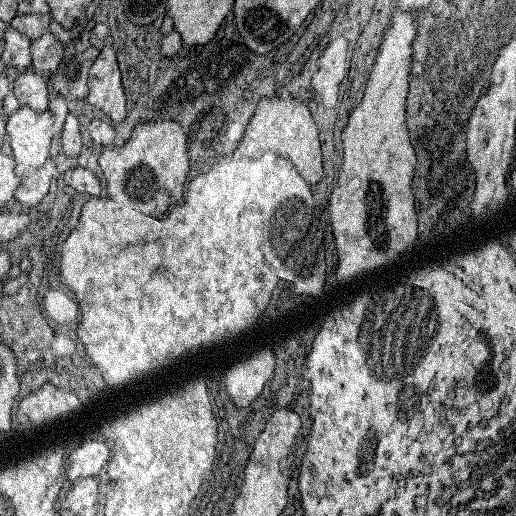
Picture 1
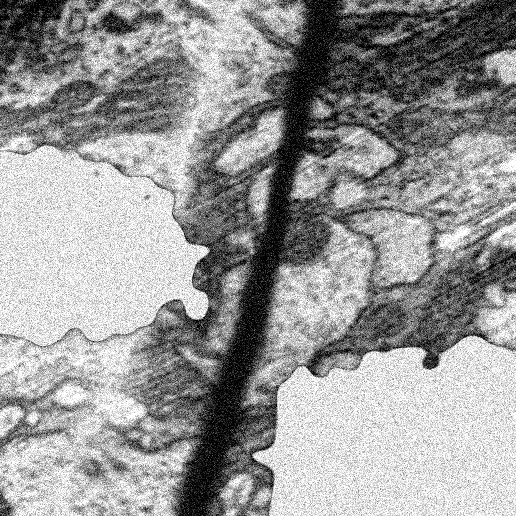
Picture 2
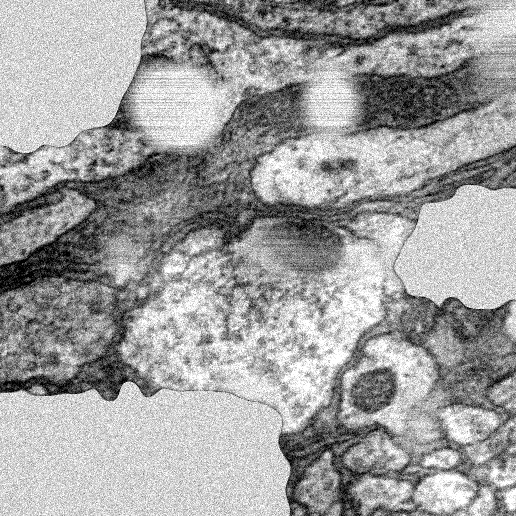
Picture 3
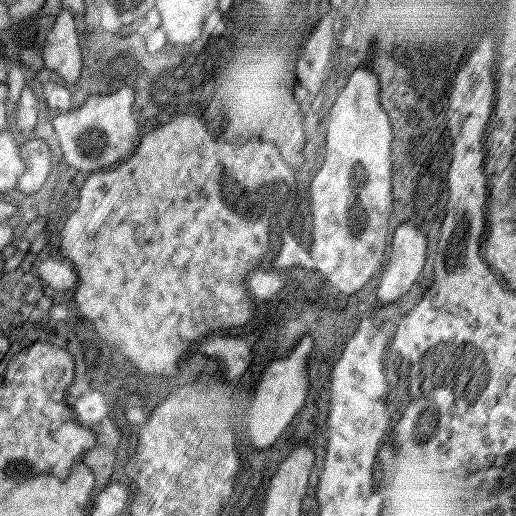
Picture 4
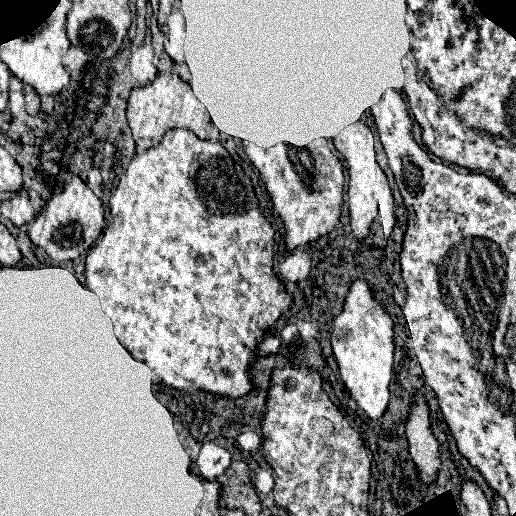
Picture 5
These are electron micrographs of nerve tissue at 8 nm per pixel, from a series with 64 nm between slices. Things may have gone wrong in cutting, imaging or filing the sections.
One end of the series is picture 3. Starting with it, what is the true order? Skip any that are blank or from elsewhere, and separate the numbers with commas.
3, 1, 4, 5, 2

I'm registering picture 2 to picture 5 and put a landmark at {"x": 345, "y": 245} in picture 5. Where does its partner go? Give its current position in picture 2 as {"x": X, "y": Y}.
{"x": 232, "y": 182}

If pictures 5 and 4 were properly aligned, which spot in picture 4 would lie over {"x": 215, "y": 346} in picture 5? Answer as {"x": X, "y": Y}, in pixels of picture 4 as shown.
{"x": 155, "y": 316}

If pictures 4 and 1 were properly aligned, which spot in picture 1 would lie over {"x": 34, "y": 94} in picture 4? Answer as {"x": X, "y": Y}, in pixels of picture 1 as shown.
{"x": 78, "y": 130}

